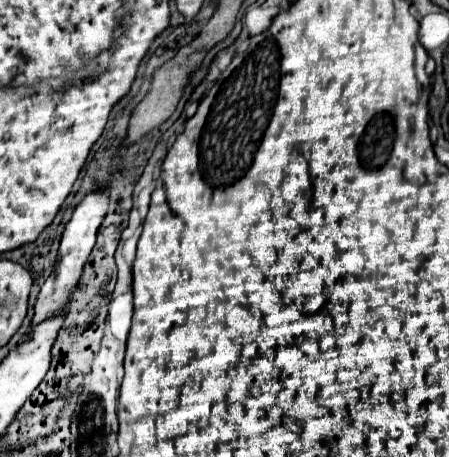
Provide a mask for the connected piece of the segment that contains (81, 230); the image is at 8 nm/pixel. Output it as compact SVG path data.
M98 185L92 193L88 193L74 209L74 215L72 219L68 221L66 229L64 229L64 235L62 235L62 241L60 241L60 249L58 249L58 259L56 259L56 267L52 271L52 275L46 279L46 283L42 285L40 289L40 295L38 295L38 301L36 301L36 313L34 313L34 319L32 319L32 325L44 321L48 315L54 315L54 311L60 311L60 307L66 307L70 297L72 297L72 291L76 289L78 281L80 281L80 275L82 275L82 267L96 243L96 233L108 213L108 193L104 191L106 185Z

